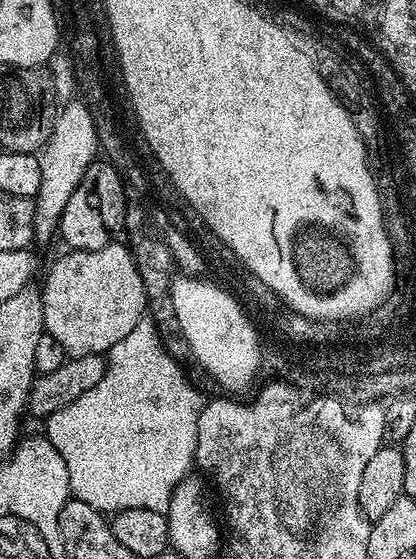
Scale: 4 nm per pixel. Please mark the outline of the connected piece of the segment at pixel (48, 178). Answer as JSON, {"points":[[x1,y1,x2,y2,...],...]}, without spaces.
{"points":[[73,100,64,106,65,111,54,117,51,137,39,154,41,192,35,199,33,211,33,232,38,239,49,238,52,234,54,237,58,233,63,208,99,150,95,122,84,101]]}

